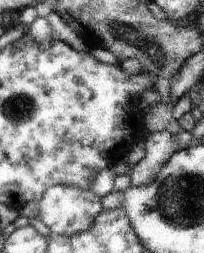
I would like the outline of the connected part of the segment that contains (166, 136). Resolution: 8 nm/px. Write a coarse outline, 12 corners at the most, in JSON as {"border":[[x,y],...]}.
{"border":[[166,130],[144,135],[145,157],[132,167],[131,186],[156,182],[175,152]]}

